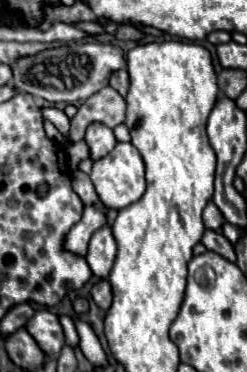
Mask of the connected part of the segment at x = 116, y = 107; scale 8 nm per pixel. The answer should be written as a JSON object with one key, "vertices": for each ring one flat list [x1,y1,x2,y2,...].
{"vertices":[[105,86,101,92,93,94,89,100,85,100,77,112,77,116,71,120,71,140,79,142,83,140,85,128,91,122,101,122,109,128,115,128,125,120,127,104,125,98,111,86]]}

